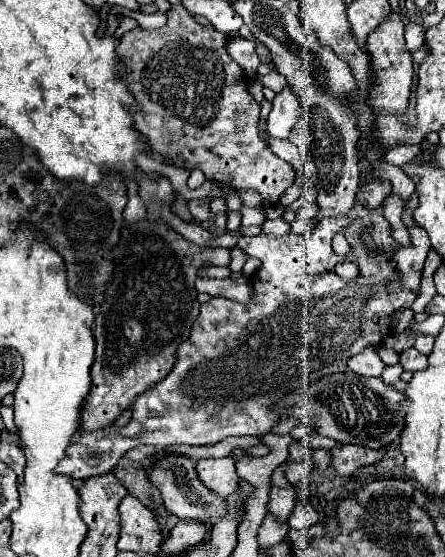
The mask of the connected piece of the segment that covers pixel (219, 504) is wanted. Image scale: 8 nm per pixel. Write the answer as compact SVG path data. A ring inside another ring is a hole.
M169 455L169 457L163 457L159 459L153 467L151 467L151 473L149 473L149 479L155 483L155 487L161 491L161 497L165 501L165 507L169 513L177 515L177 517L183 517L183 519L189 519L189 521L203 521L203 523L211 523L215 525L225 513L227 513L227 507L225 507L225 499L215 495L213 491L209 491L199 479L197 479L197 473L195 473L195 463L187 457L181 457L181 455Z

